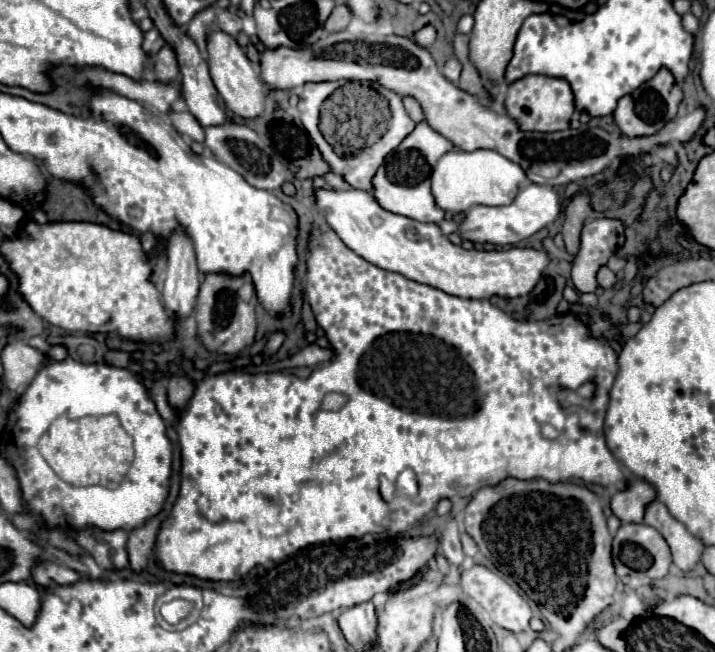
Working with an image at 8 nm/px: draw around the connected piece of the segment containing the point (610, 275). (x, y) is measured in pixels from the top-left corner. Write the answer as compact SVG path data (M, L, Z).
M602 266L602 268L598 270L598 284L600 284L602 288L612 288L612 286L616 284L616 274L614 274L608 266Z

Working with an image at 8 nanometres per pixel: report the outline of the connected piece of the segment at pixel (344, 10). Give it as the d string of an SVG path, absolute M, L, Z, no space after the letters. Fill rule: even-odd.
M338 2L334 12L330 14L330 18L326 20L324 28L328 32L340 32L340 30L344 30L350 24L350 20L352 20L352 12L350 12L348 4L346 2Z

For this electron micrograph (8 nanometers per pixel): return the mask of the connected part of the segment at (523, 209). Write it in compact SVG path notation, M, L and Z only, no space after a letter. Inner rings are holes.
M526 184L518 190L516 198L508 206L474 206L466 220L460 224L460 236L470 242L488 242L488 244L518 244L520 240L532 236L534 232L550 226L560 216L562 204L560 194L554 188L538 186L538 184Z

